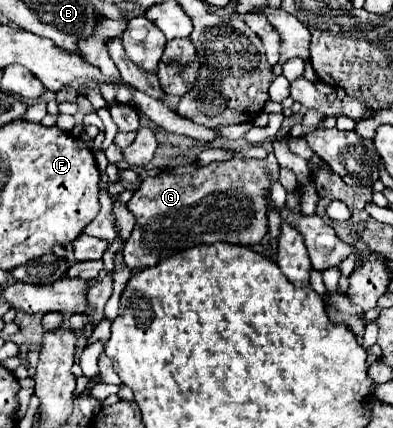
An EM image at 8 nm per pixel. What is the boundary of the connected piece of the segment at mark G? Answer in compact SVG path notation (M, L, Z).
M269 153L267 159L213 161L207 167L195 169L193 173L185 173L185 175L161 173L155 177L147 177L127 203L127 209L135 217L135 227L131 231L131 237L125 241L123 263L131 271L137 271L137 269L153 267L163 257L171 257L173 253L191 249L201 243L213 245L221 241L221 243L247 245L247 247L259 245L259 241L267 233L267 207L265 207L265 195L269 193L267 173L271 173L273 177L279 175L279 163L273 153Z

